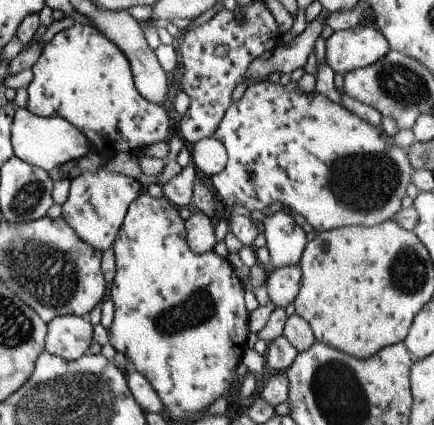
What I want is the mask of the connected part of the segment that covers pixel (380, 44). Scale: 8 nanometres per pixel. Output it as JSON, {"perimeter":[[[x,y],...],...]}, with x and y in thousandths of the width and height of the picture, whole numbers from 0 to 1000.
{"perimeter":[[[855,54],[770,73],[747,113],[749,148],[786,176],[866,146],[899,118],[880,78]]]}

